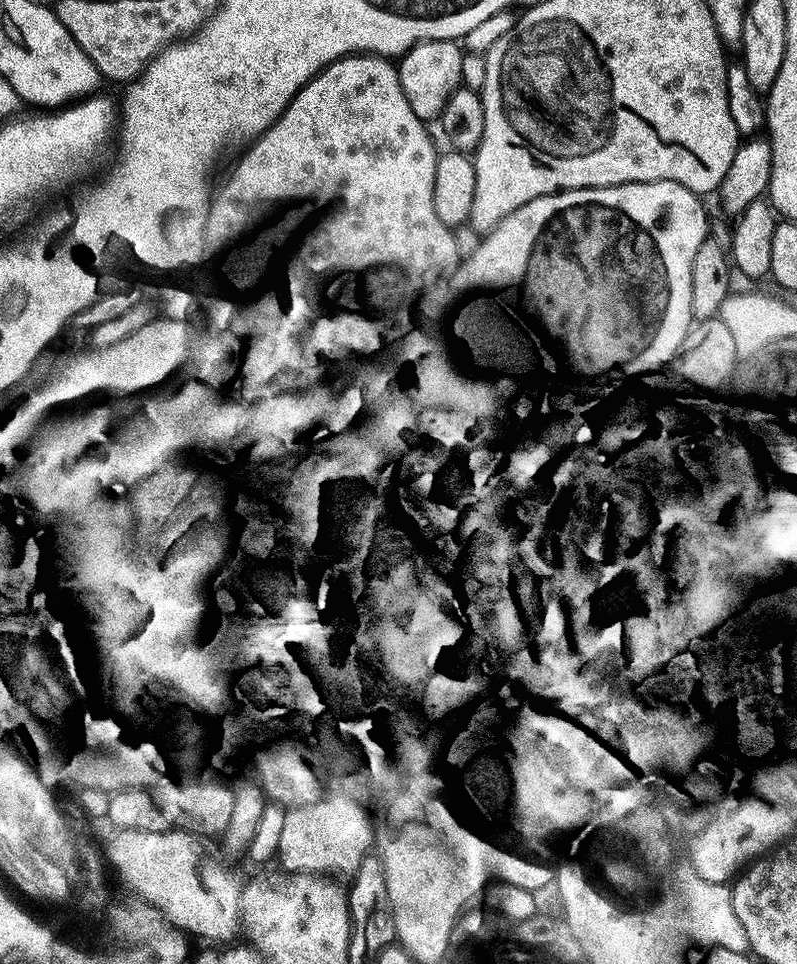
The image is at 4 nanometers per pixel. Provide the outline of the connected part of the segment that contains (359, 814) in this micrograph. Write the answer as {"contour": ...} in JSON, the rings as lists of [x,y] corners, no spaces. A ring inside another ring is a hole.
{"contour":[[[348,788],[345,792],[333,791],[318,803],[301,805],[287,813],[278,864],[288,874],[331,874],[333,877],[355,876],[364,857],[374,844],[372,812],[368,809],[368,796]]]}

